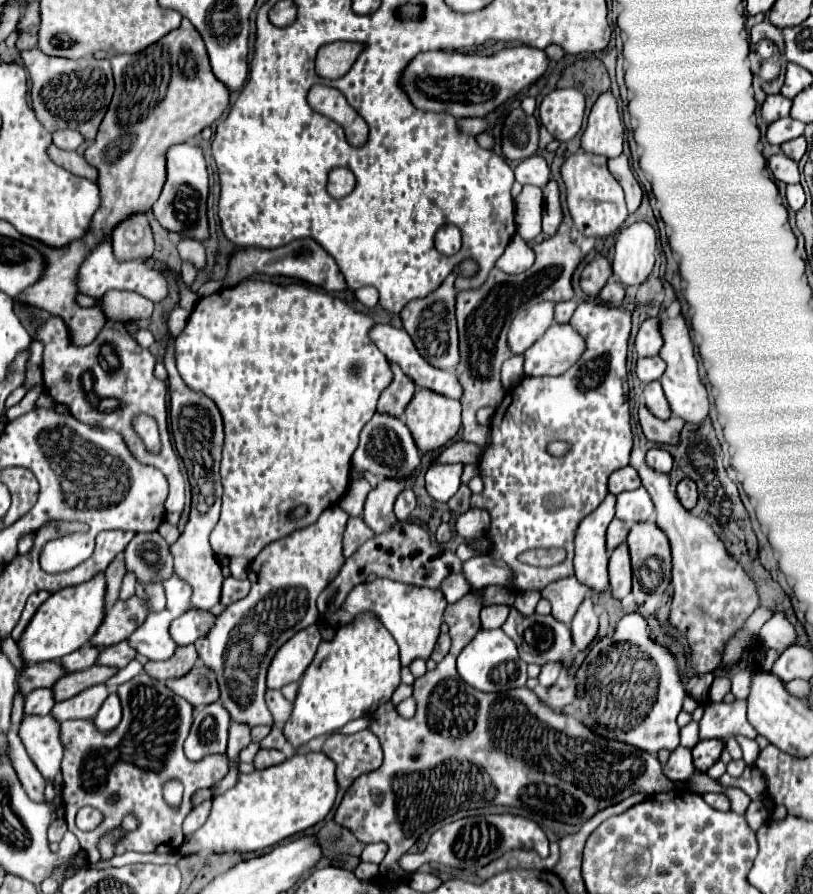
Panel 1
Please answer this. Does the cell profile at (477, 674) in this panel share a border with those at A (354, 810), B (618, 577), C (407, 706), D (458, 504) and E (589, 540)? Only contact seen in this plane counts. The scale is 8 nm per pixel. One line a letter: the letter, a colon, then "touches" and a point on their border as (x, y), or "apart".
A: touches (468, 683)
B: apart
C: apart
D: apart
E: apart

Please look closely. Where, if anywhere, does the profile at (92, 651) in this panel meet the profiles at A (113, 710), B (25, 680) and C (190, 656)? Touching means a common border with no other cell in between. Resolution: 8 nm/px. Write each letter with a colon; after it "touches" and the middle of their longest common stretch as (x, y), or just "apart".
A: apart
B: touches (63, 666)
C: apart

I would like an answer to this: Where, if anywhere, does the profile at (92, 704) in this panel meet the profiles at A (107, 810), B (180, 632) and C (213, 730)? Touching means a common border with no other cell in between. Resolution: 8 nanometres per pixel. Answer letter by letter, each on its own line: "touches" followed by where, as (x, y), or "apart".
A: touches (75, 719)
B: apart
C: apart

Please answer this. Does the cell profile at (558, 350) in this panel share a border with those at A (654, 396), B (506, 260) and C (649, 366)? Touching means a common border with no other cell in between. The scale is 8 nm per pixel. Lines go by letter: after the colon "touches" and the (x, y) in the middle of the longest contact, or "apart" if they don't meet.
A: apart
B: apart
C: apart

